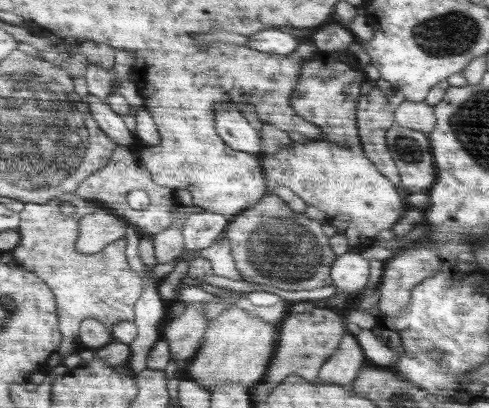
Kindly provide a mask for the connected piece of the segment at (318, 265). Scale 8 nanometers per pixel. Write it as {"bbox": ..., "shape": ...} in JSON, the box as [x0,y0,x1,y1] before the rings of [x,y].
{"bbox":[226,192,335,291],"shape":[[[268,192],[263,199],[259,200],[255,206],[245,209],[243,212],[236,214],[234,217],[230,218],[229,224],[226,226],[226,237],[229,239],[231,247],[231,256],[236,262],[237,270],[242,274],[247,282],[253,284],[259,284],[263,288],[268,288],[269,291],[273,291],[275,288],[281,290],[313,290],[315,288],[323,288],[323,286],[331,286],[331,278],[329,278],[329,266],[333,264],[335,260],[335,254],[329,250],[329,238],[323,234],[323,228],[321,228],[321,223],[319,221],[313,222],[313,220],[307,220],[303,213],[297,214],[283,198],[276,195],[273,192]]]}

